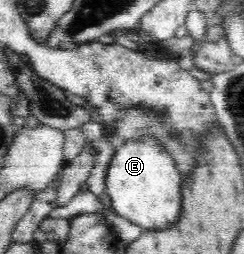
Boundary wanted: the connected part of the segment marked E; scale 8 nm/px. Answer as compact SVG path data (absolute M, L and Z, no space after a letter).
M155 136L125 139L112 157L105 181L114 211L143 229L160 230L172 226L180 216L183 175Z

